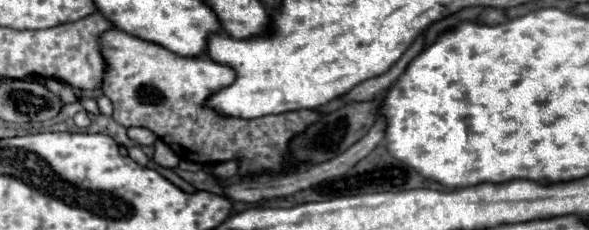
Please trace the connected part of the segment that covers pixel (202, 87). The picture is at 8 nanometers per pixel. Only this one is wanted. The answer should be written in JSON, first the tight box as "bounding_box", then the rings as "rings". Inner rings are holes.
{"bounding_box":[98,29,318,175],"rings":[[[118,29],[104,31],[98,43],[102,47],[102,59],[106,59],[106,75],[102,77],[100,89],[112,101],[114,121],[126,129],[144,127],[154,131],[182,159],[202,165],[240,159],[240,175],[278,171],[284,161],[286,143],[318,119],[318,115],[308,109],[258,119],[220,117],[202,103],[210,93],[234,81],[230,67],[218,65],[206,55],[176,55],[162,45]]]}

